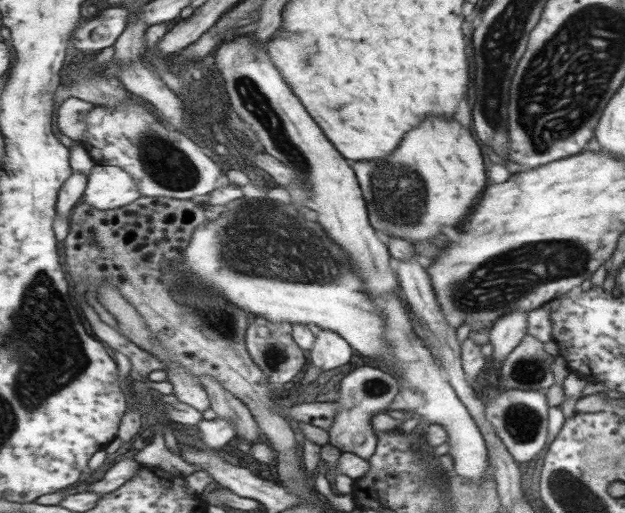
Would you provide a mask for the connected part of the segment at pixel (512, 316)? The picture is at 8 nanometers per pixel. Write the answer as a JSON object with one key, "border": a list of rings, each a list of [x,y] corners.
{"border":[[[512,311],[493,323],[488,344],[494,348],[492,355],[496,361],[504,361],[505,357],[521,343],[526,335],[527,321],[528,312]]]}

